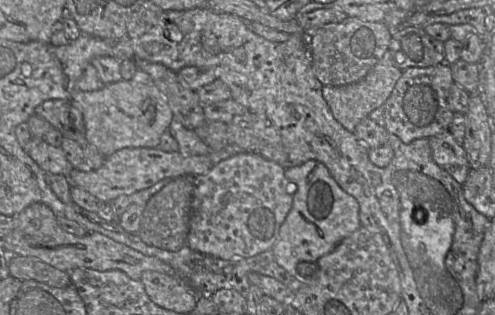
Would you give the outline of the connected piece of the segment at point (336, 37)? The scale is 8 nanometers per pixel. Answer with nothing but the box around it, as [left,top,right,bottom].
[307,17,392,86]

